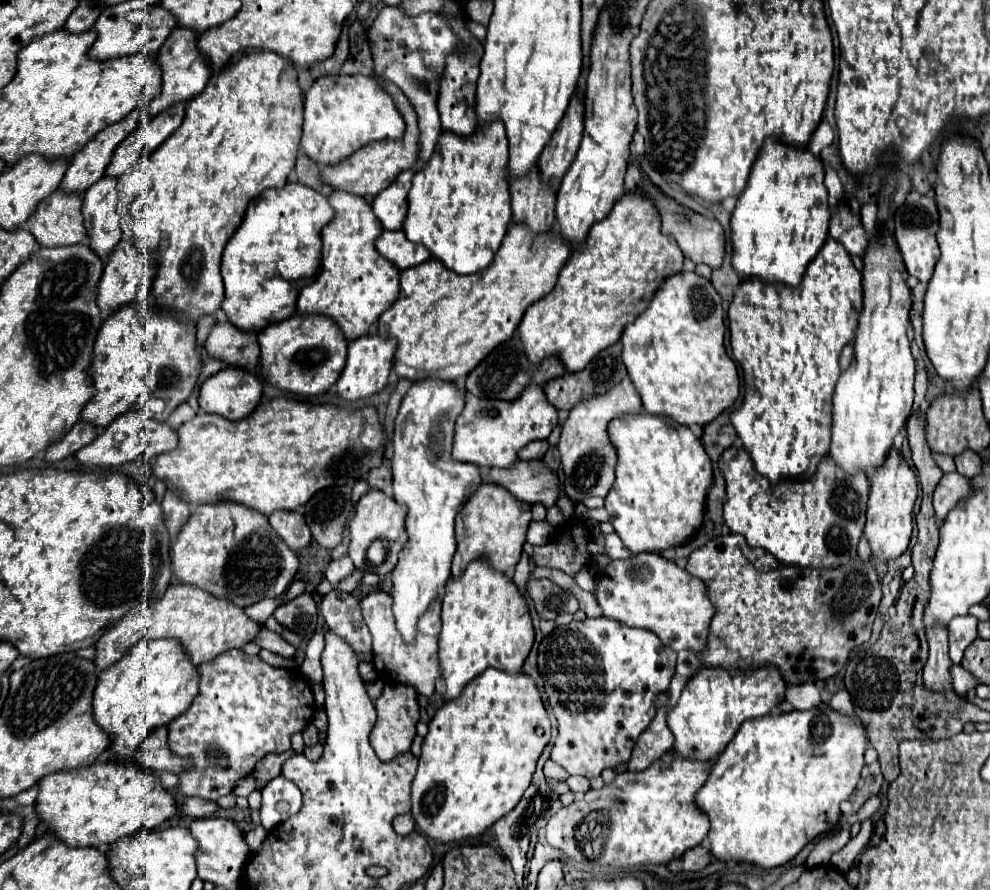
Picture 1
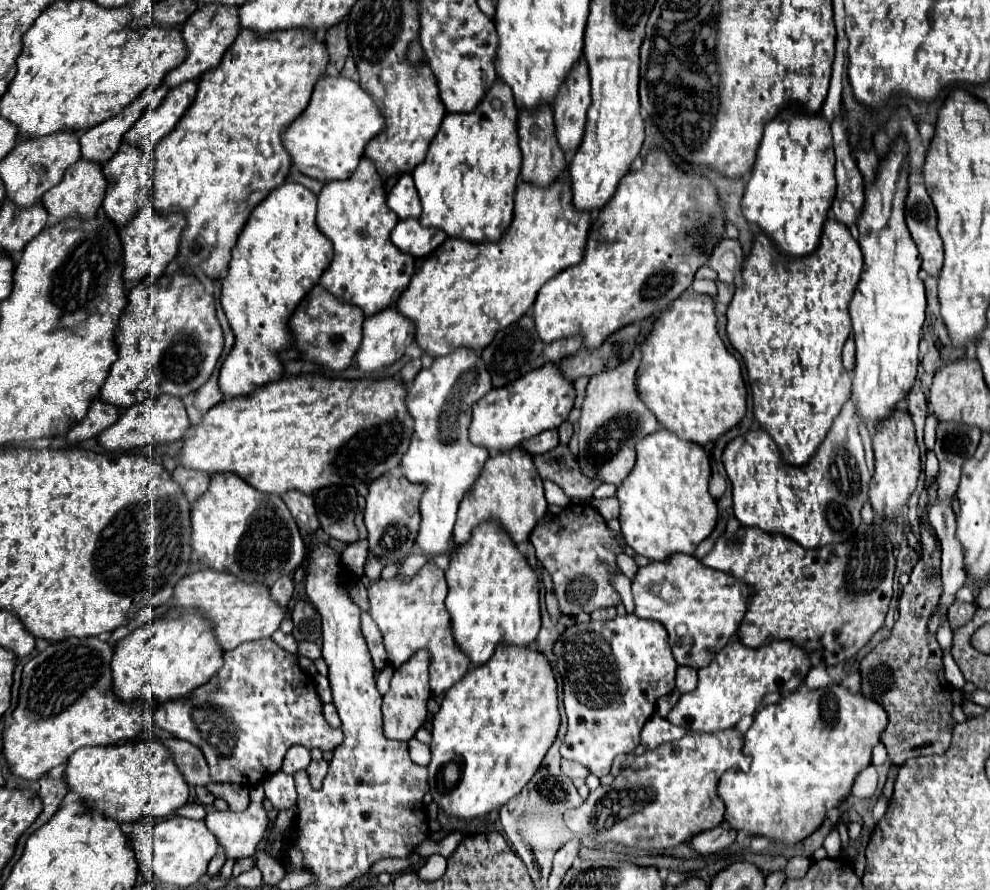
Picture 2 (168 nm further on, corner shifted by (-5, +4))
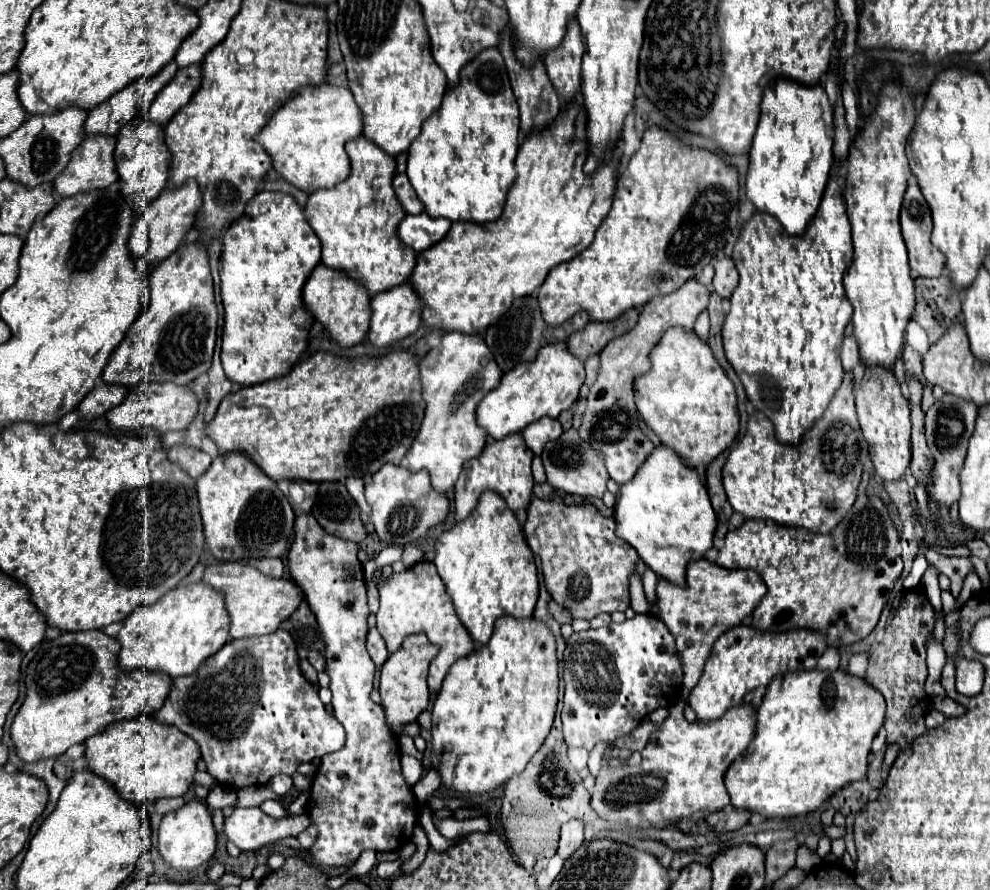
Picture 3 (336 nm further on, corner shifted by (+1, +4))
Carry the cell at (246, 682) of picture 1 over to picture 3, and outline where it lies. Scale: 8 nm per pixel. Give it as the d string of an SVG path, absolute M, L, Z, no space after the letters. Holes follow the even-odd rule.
M285 629L271 633L267 639L225 643L195 675L173 681L169 697L153 717L193 735L207 763L207 773L233 789L265 785L279 773L291 775L301 763L339 751L345 745L345 731L333 715L327 715L319 699L319 687L301 675L295 641ZM223 713L233 717L229 737L227 727L221 727Z

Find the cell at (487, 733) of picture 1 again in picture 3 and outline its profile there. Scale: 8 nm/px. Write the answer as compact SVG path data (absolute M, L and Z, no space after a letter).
M503 617L487 645L459 659L447 673L433 703L431 725L431 767L441 775L441 785L457 793L483 795L519 775L543 745L551 731L559 687L559 665L555 657L555 637L545 623L531 619L517 621Z

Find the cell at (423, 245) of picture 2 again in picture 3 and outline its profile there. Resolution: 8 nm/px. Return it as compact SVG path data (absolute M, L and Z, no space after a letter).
M427 213L421 215L405 215L405 219L397 227L397 237L415 249L417 253L425 251L427 247L441 241L451 227L447 219L431 219Z

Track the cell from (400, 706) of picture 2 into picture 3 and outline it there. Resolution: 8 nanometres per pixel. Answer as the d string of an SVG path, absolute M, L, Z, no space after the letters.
M411 635L405 639L399 651L389 655L387 663L381 669L381 705L385 709L385 721L387 727L401 735L405 725L415 723L419 713L427 709L429 705L429 691L427 691L427 671L431 659L437 655L437 645L431 645L425 635Z

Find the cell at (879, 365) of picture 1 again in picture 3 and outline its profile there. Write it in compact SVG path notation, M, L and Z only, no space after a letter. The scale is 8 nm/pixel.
M887 85L881 91L875 113L865 121L847 157L843 197L853 229L855 255L843 283L845 295L853 305L853 335L865 367L895 367L903 351L905 327L915 313L915 283L899 227L899 209L911 175L905 145L913 125L913 97L907 89L903 91L897 85Z

